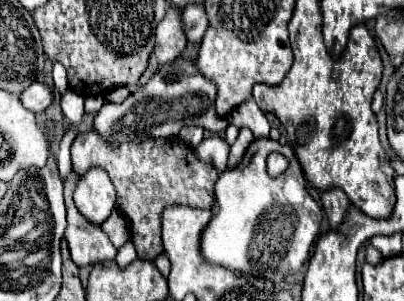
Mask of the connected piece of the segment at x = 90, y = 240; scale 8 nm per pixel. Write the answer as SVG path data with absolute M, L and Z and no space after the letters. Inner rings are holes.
M74 170L64 180L64 200L68 210L68 226L66 226L66 240L70 246L70 256L76 266L88 266L102 260L114 260L116 248L104 230L98 224L88 222L76 208L72 194L76 188Z

